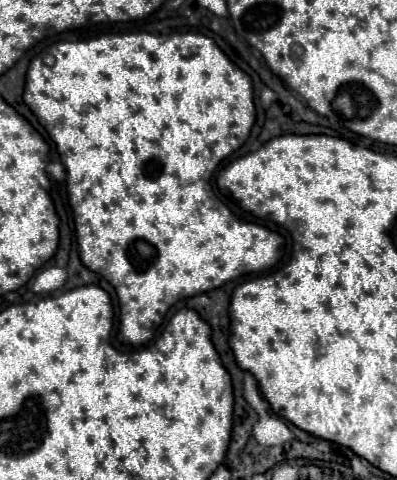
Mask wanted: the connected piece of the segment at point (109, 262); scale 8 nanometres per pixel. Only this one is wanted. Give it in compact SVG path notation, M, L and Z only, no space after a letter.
M125 33L125 35L103 35L87 41L59 41L53 43L51 49L39 53L27 71L25 85L25 103L39 117L41 125L47 127L51 139L57 145L61 161L67 169L67 191L69 203L75 213L75 231L81 261L91 269L101 273L117 291L121 303L121 327L119 339L127 345L147 345L159 325L163 323L171 305L185 297L193 297L211 289L221 287L223 283L247 275L261 273L271 269L279 261L279 247L283 243L283 235L271 231L259 223L249 223L239 219L213 191L211 177L217 165L231 153L241 148L251 133L255 123L255 101L253 101L253 85L245 71L241 71L221 49L219 45L201 33L183 33L183 35L151 35L151 33Z

